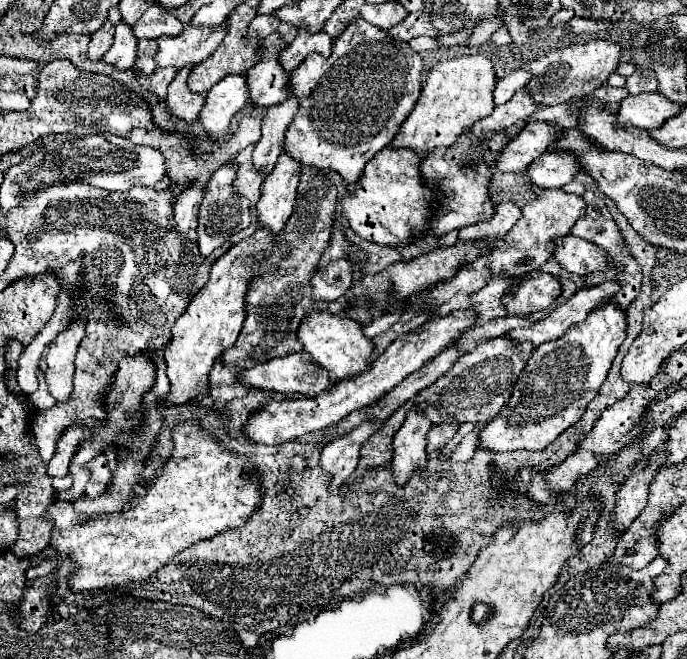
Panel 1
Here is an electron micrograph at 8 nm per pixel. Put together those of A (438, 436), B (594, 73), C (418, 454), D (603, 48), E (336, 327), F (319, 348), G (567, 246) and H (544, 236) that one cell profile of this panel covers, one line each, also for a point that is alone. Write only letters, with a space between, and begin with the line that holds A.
A
B D
C
E F
G
H

